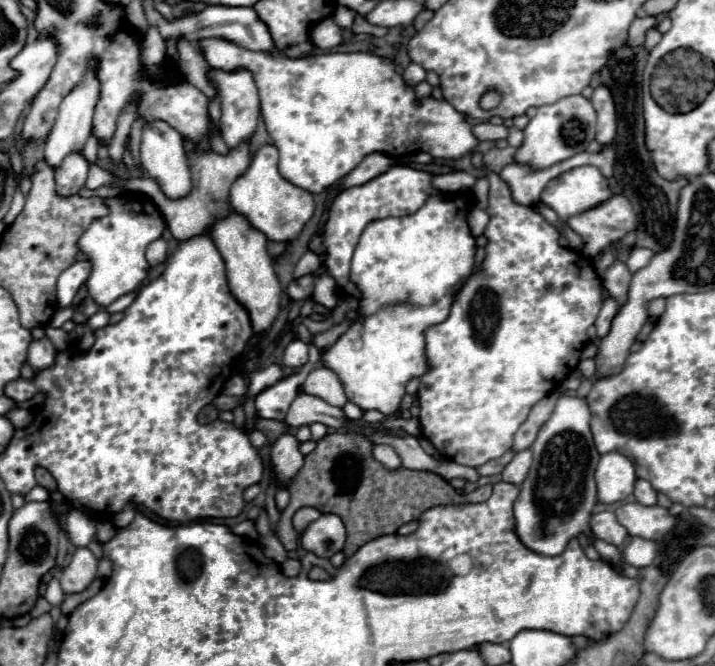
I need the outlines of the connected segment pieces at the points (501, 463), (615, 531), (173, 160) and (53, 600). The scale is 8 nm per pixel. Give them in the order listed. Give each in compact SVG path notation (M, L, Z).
M507 451L507 453L503 453L499 459L493 459L493 461L489 461L489 463L485 463L485 465L481 465L477 471L481 473L481 475L499 475L501 471L503 471L503 467L513 459L513 451Z
M601 511L591 517L591 529L597 539L603 539L611 545L623 545L627 541L627 529L615 519L615 513Z
M155 121L143 127L141 165L149 177L157 177L157 181L161 181L161 189L165 189L165 197L177 199L189 193L189 161L183 147L183 137L165 121Z
M54 577L47 584L47 589L44 597L52 606L60 605L64 600L65 594L63 593L59 580L56 577Z

